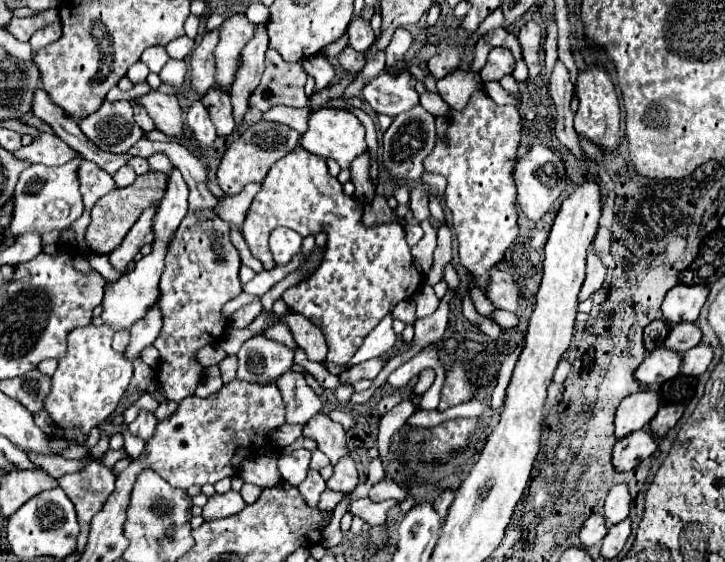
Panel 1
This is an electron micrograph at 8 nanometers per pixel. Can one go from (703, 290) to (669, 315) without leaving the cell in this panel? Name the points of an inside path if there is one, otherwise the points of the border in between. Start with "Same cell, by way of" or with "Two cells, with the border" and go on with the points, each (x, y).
Same cell, by way of (687, 302)

